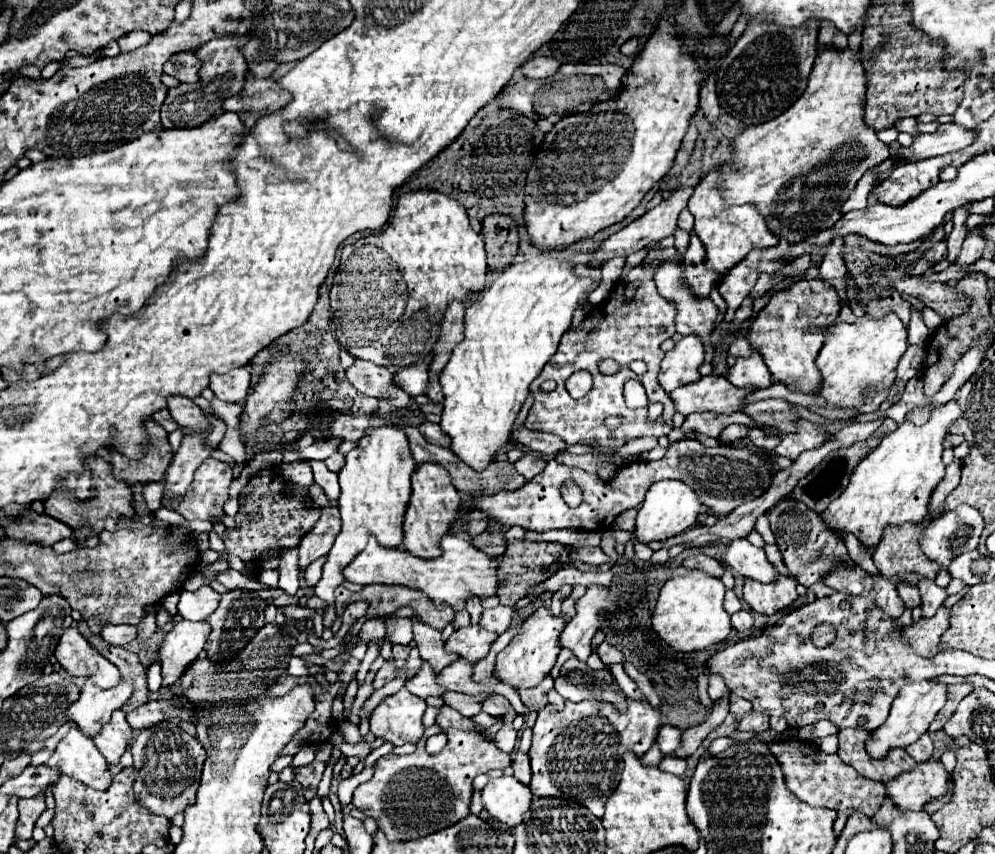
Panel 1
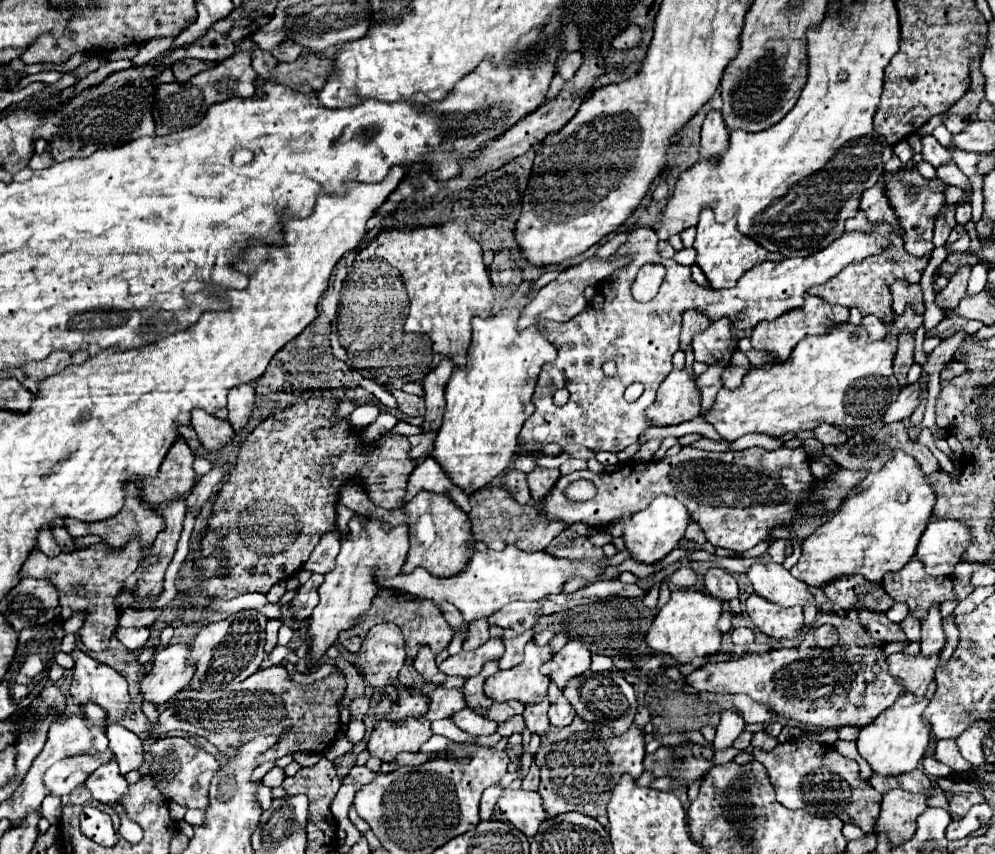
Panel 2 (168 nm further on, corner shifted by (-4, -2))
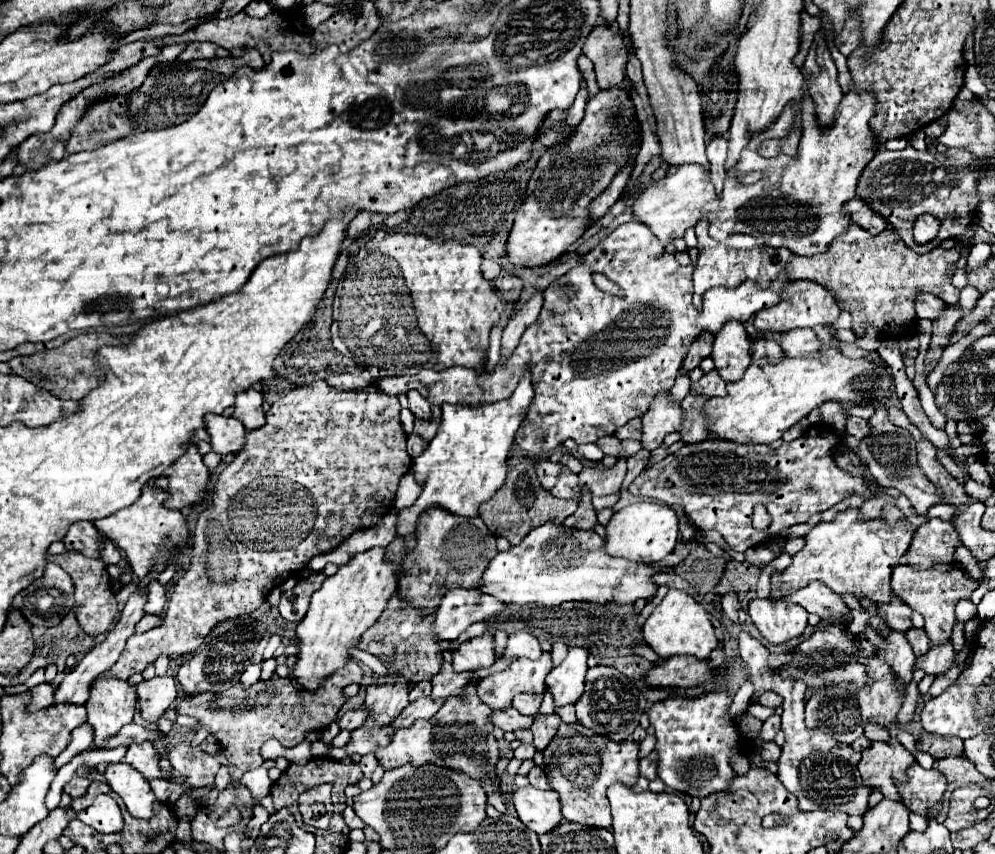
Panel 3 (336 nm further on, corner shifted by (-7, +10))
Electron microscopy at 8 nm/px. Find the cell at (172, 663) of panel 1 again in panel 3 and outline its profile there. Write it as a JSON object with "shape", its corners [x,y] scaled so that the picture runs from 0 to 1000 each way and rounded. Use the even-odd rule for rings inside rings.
{"shape":[[[156,793],[152,797],[144,797],[136,804],[140,819],[142,840],[150,847],[156,847],[176,821],[176,795],[174,793]]]}

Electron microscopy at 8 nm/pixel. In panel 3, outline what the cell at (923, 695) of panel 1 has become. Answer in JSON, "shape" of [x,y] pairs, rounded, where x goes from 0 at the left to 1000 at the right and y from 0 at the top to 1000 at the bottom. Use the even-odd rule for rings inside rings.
{"shape":[[[895,865],[895,870],[877,870],[875,877],[867,879],[867,889],[861,898],[867,917],[875,926],[883,926],[895,938],[908,938],[899,922],[902,917],[912,915],[912,900],[918,893],[918,884],[906,870]]]}

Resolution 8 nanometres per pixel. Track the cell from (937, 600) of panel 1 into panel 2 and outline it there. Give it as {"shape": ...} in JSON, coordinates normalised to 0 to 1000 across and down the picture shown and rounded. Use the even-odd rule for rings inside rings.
{"shape":[[[937,708],[933,713],[933,720],[927,727],[927,765],[945,765],[951,753],[951,746],[947,741],[947,720],[945,711]]]}

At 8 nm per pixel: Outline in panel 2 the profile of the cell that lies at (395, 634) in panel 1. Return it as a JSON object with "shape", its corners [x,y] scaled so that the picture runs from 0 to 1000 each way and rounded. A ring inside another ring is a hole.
{"shape":[[[396,730],[376,732],[376,737],[370,739],[370,744],[368,744],[368,748],[366,748],[364,760],[362,760],[360,767],[352,766],[340,751],[336,756],[340,759],[348,774],[352,774],[354,779],[360,779],[360,781],[366,783],[368,804],[374,807],[376,814],[380,811],[380,814],[392,814],[392,816],[396,816],[398,804],[394,804],[390,800],[390,795],[398,793],[400,786],[404,783],[406,774],[408,774],[408,753],[406,753],[406,746],[404,746],[404,739],[400,737],[400,732],[396,732]]]}

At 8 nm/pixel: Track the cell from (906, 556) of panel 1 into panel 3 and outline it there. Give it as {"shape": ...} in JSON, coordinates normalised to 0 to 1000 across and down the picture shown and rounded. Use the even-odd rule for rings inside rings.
{"shape":[[[904,662],[897,669],[895,685],[897,685],[897,694],[908,706],[912,706],[918,715],[928,720],[930,741],[936,748],[936,753],[946,755],[946,753],[952,753],[956,748],[958,734],[962,730],[962,722],[960,722],[962,704],[974,701],[976,694],[984,687],[984,680],[978,678],[976,673],[972,673],[962,662],[946,662],[946,664],[934,666],[934,669],[920,669],[920,666],[914,666],[910,662]]]}

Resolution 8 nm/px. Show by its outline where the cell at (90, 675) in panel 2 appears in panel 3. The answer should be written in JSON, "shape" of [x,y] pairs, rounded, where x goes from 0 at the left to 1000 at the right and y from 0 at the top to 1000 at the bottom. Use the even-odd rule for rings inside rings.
{"shape":[[[97,793],[85,828],[89,835],[87,844],[95,851],[91,877],[106,877],[106,868],[118,861],[126,847],[134,844],[138,830],[136,807],[128,797]]]}

